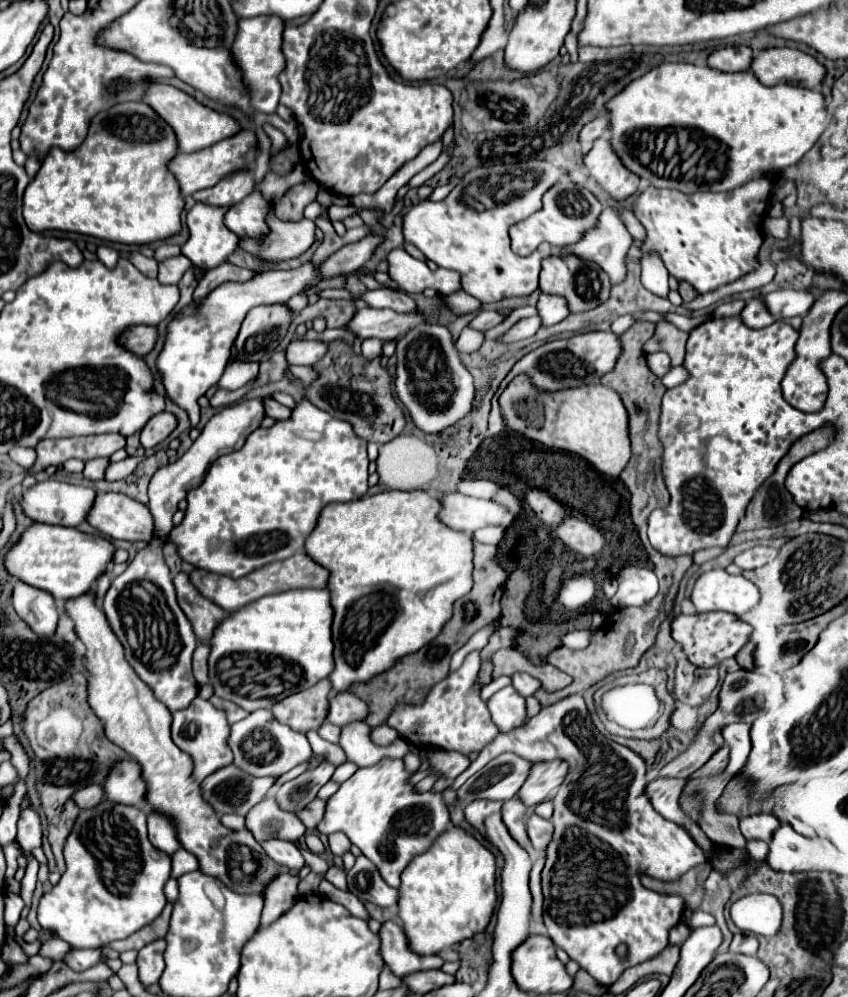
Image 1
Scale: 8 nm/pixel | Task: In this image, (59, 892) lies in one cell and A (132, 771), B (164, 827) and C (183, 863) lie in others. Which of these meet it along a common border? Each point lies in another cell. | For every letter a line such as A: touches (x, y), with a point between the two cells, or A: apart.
A: touches (121, 802)
B: touches (150, 841)
C: touches (171, 865)

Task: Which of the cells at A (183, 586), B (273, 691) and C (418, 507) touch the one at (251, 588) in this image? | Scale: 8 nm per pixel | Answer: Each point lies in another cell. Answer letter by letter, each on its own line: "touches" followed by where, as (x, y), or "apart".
A: touches (204, 596)
B: touches (277, 592)
C: touches (318, 564)

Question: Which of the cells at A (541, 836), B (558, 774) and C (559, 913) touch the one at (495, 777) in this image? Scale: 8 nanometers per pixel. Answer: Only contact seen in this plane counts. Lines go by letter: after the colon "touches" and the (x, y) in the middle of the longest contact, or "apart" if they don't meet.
A: apart
B: touches (524, 781)
C: touches (490, 761)

